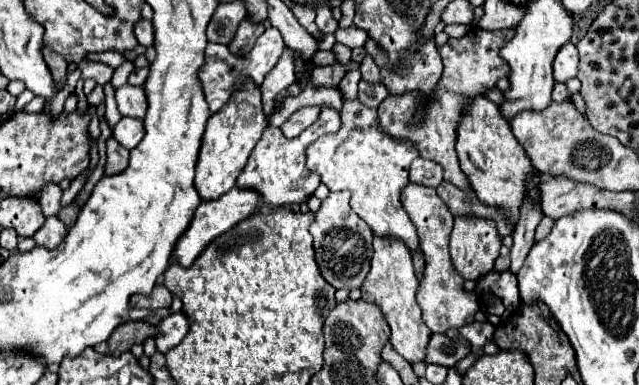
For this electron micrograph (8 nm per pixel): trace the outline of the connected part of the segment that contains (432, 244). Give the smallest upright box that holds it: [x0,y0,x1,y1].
[401,183,479,333]

